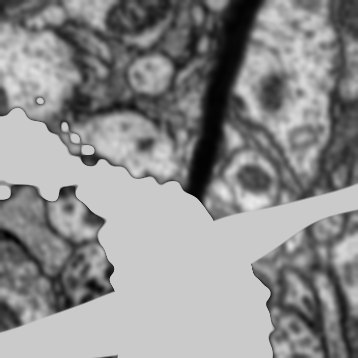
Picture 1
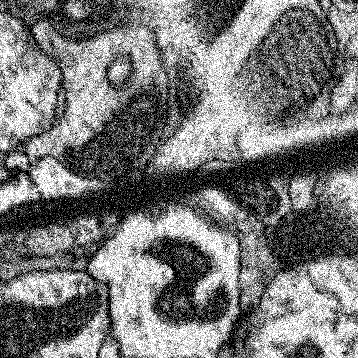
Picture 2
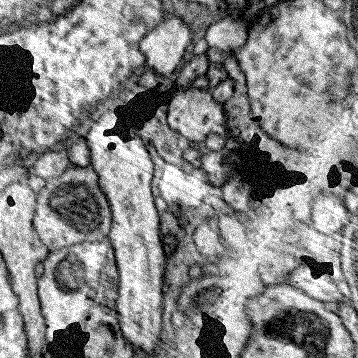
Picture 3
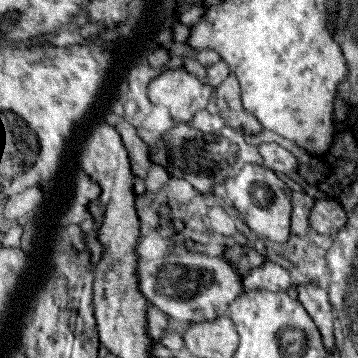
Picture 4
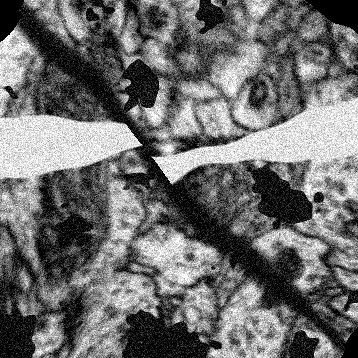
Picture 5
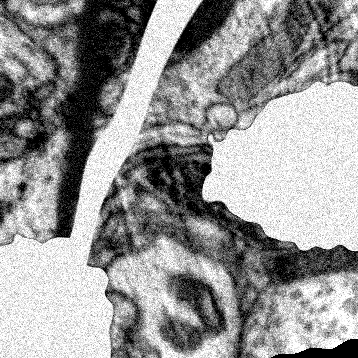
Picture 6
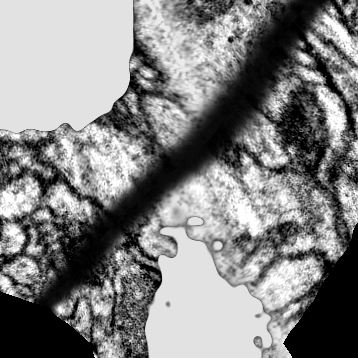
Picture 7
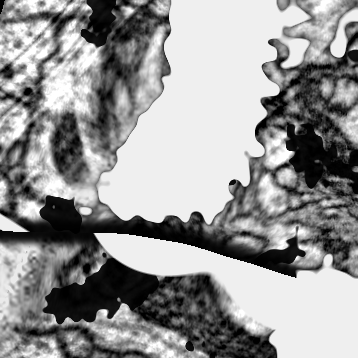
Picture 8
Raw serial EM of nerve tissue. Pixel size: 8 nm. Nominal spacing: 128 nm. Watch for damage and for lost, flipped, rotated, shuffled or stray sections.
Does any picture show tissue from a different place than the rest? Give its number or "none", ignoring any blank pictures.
7

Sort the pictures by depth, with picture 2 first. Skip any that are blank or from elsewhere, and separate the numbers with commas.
2, 6, 5, 8, 1, 4, 3

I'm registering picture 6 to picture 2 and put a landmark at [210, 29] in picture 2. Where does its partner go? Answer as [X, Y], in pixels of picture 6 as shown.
[208, 28]

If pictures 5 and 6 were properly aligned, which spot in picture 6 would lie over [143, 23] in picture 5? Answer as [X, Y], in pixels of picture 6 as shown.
[294, 80]

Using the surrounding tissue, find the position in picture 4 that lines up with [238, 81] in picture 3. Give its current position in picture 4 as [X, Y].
[225, 63]

